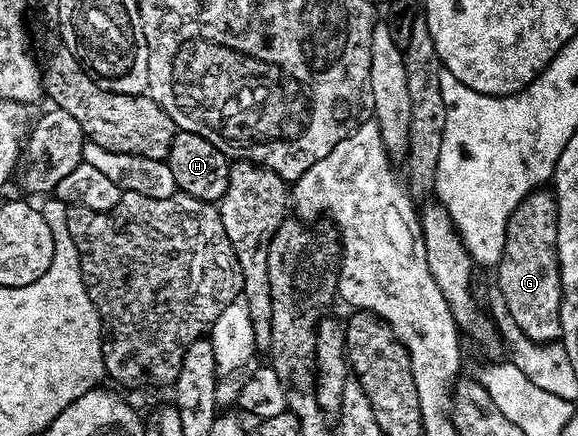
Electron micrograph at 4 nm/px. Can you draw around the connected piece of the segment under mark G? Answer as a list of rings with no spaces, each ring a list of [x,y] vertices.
[[[537,189],[518,205],[508,222],[506,245],[495,268],[495,285],[506,299],[506,309],[526,337],[538,343],[560,339],[560,262],[556,256],[558,213],[551,190]]]

